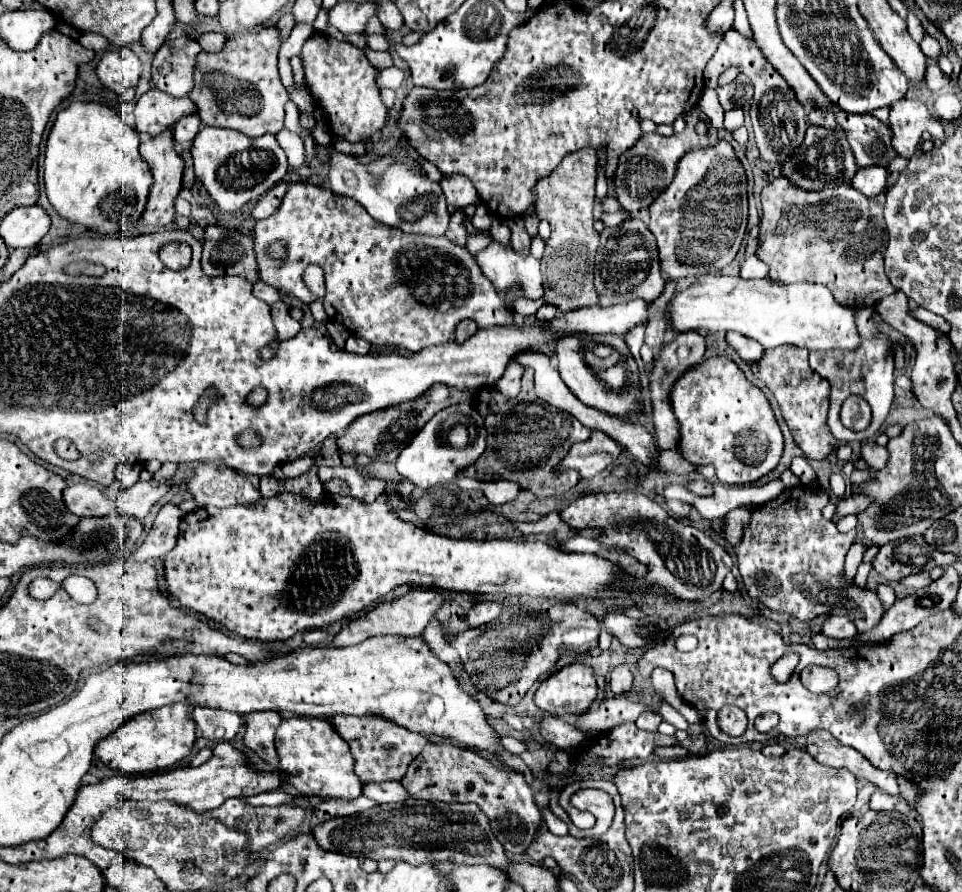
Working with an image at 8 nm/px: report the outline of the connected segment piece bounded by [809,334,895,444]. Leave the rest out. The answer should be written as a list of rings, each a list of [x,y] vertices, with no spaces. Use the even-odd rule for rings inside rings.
[[[881,334],[877,340],[863,340],[861,346],[855,352],[841,352],[841,350],[829,350],[829,352],[811,352],[809,354],[809,364],[811,368],[823,376],[829,384],[831,384],[831,408],[829,408],[829,430],[831,434],[839,440],[839,444],[849,444],[849,442],[863,442],[875,436],[875,432],[883,426],[891,402],[893,402],[893,370],[895,370],[895,362],[893,362],[893,352],[889,348],[889,338],[885,334]],[[857,394],[863,396],[871,410],[873,410],[873,420],[869,424],[867,430],[863,432],[853,432],[847,430],[841,420],[839,420],[839,410],[841,404],[847,396]]]

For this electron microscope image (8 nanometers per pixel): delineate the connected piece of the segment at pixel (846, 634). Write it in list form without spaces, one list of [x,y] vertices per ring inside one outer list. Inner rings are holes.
[[[829,616],[823,622],[823,634],[835,640],[843,640],[843,638],[855,638],[859,632],[855,628],[855,624],[847,618],[847,616]]]

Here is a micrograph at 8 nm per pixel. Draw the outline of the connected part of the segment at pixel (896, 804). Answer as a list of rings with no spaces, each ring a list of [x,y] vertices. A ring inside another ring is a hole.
[[[877,790],[877,792],[871,796],[869,806],[875,811],[897,811],[903,812],[903,814],[907,814],[907,812],[911,810],[911,806],[909,806],[909,802],[907,802],[905,798],[891,796],[885,794],[885,792],[881,792],[881,790]]]

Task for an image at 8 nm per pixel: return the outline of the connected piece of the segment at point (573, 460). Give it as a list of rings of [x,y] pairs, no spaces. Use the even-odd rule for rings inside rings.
[[[593,430],[591,440],[571,446],[569,454],[559,462],[555,472],[559,474],[563,470],[577,470],[579,478],[589,480],[595,474],[609,468],[619,454],[621,446],[615,440],[611,440],[607,434],[599,430]]]

